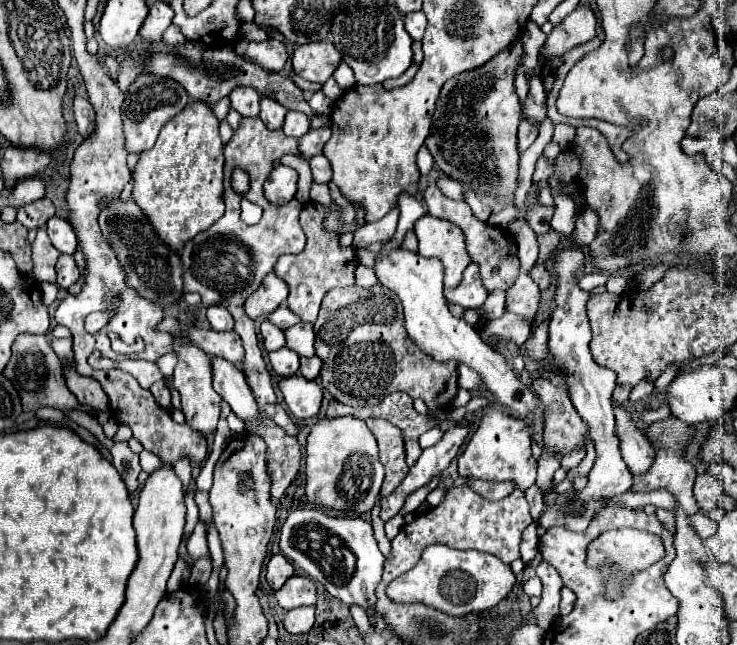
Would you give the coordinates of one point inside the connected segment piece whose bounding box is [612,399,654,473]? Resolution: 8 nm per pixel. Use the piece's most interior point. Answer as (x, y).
(637, 452)

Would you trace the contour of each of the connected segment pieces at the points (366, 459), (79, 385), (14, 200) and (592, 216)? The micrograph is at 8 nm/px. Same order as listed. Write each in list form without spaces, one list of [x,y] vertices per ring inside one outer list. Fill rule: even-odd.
[[[340,417],[320,419],[306,443],[306,497],[310,503],[340,513],[370,513],[384,479],[384,467],[378,459],[378,445],[362,419]]]
[[[70,365],[64,369],[64,377],[66,377],[66,383],[68,383],[68,389],[76,395],[76,399],[84,405],[90,405],[96,413],[98,411],[108,411],[108,399],[106,399],[106,393],[102,391],[102,385],[96,381],[96,379],[90,379],[90,377],[84,377],[84,375],[78,375],[76,367]]]
[[[24,179],[12,189],[12,195],[8,195],[8,199],[4,199],[4,203],[10,207],[22,207],[22,205],[38,201],[42,197],[44,197],[44,181]]]
[[[584,207],[576,219],[576,227],[574,227],[574,235],[570,243],[584,249],[596,237],[596,231],[598,231],[598,215],[590,211],[590,207]]]

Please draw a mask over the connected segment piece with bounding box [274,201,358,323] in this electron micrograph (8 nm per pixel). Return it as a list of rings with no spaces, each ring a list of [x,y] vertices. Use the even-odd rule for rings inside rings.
[[[308,201],[300,213],[300,225],[308,235],[306,249],[298,255],[282,255],[274,267],[274,273],[280,279],[284,279],[290,287],[286,305],[306,323],[316,321],[320,303],[330,289],[354,285],[354,271],[358,267],[356,251],[352,247],[340,247],[340,235],[330,235],[328,231],[322,231],[324,219],[326,219],[326,207]]]

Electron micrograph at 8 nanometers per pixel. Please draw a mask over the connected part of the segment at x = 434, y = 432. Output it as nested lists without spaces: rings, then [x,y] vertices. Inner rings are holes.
[[[432,427],[430,431],[426,431],[418,441],[420,441],[420,447],[422,449],[426,449],[426,447],[432,447],[432,445],[436,445],[440,439],[442,439],[442,435],[444,435],[444,431],[440,429],[440,427]]]

